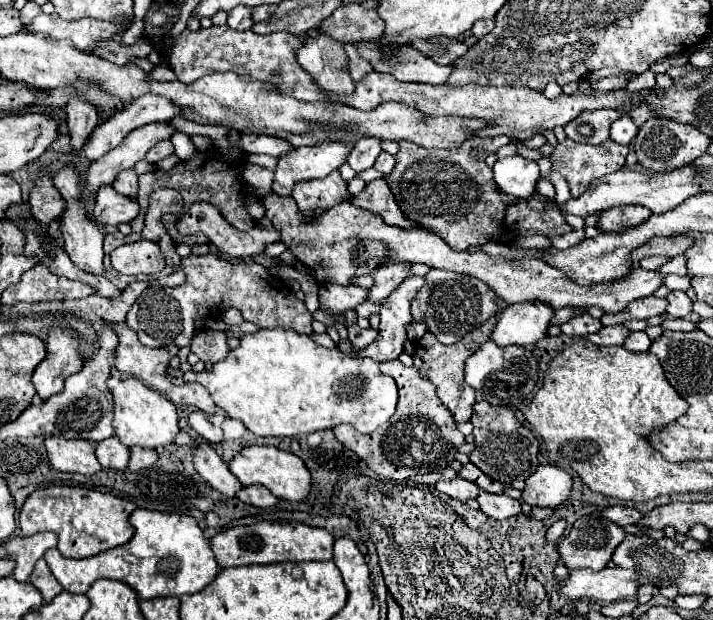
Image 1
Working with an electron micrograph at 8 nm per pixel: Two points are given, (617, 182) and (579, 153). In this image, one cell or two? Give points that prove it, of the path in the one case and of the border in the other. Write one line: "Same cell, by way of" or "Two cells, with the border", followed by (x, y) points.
Two cells, with the border (572, 197), (579, 197), (581, 194), (584, 194), (591, 185), (591, 182), (594, 182), (597, 178), (602, 178), (608, 173), (623, 169)

